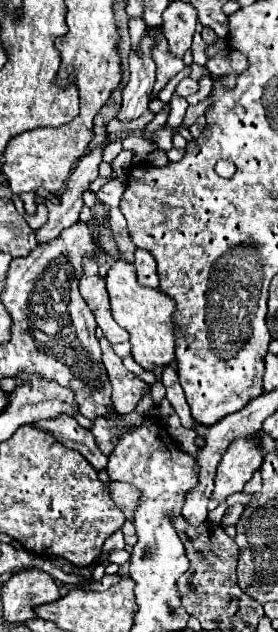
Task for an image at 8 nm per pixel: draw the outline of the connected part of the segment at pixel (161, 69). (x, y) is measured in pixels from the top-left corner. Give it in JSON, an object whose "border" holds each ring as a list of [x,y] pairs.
{"border":[[[162,34],[156,36],[158,44],[152,50],[152,58],[156,62],[156,84],[154,84],[154,92],[160,92],[170,78],[174,78],[180,70],[184,70],[184,62],[182,58],[176,58],[168,52],[168,42]]]}

